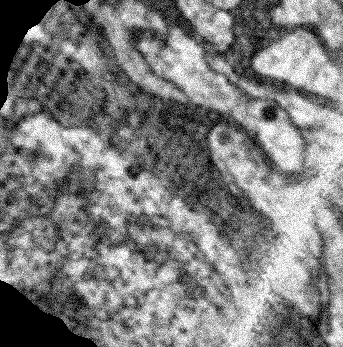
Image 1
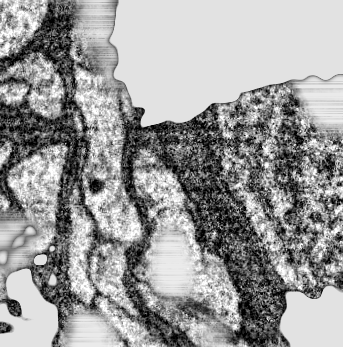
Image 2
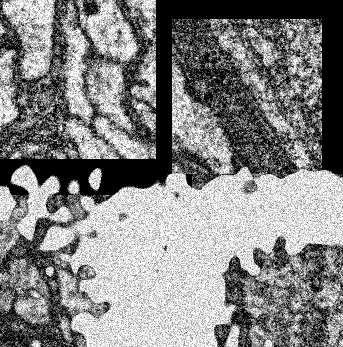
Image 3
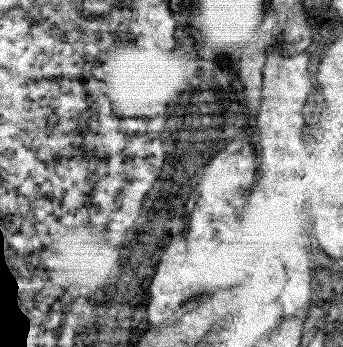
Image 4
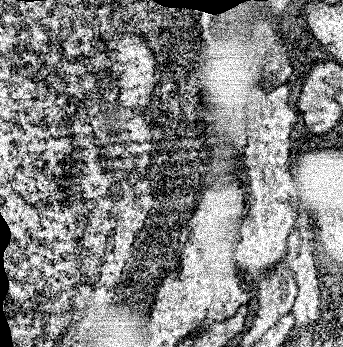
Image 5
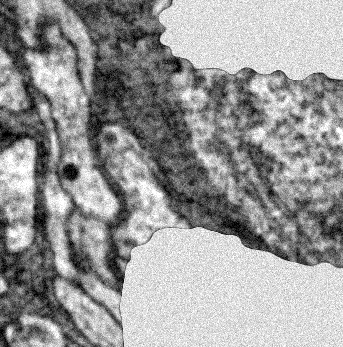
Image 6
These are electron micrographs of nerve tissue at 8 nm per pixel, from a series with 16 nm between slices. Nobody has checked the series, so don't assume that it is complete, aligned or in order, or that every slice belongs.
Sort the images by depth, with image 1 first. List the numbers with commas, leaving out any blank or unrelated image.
1, 6, 3, 2, 4, 5

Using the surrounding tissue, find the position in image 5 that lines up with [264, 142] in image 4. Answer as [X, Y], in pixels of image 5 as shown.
[252, 174]

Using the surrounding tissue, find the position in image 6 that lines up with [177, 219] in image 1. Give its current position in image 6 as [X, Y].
[203, 124]

